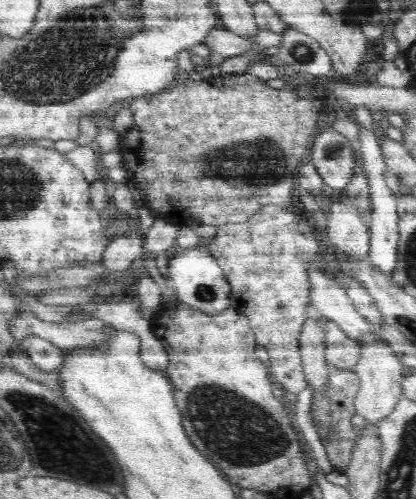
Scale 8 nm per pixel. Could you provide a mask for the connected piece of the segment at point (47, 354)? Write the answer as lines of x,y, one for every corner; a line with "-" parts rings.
26,335
19,340
30,360
42,371
57,371
63,363
63,351
54,343
37,335

